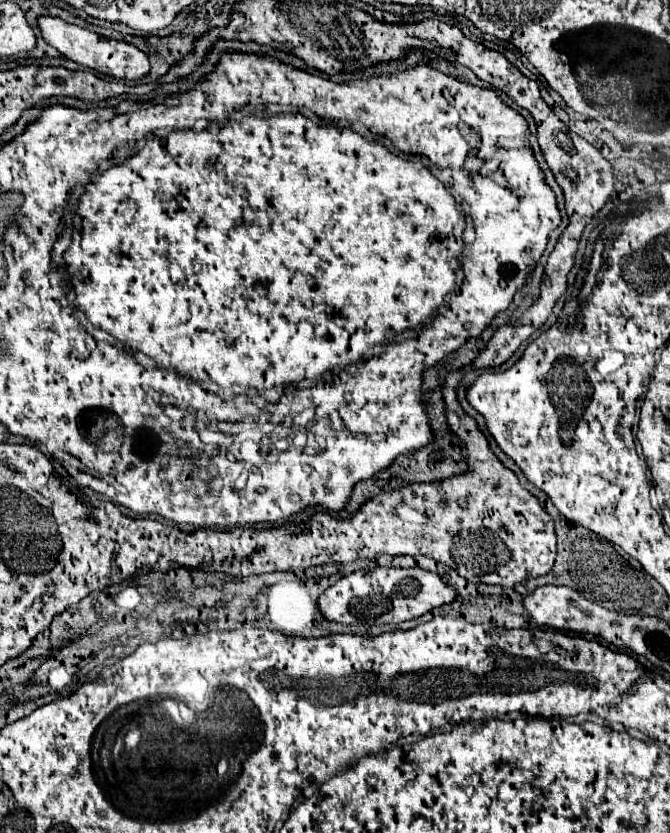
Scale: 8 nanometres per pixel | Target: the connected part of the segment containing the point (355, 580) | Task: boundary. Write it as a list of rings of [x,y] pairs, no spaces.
[[[374,568],[356,570],[342,576],[320,598],[318,606],[326,620],[340,624],[402,624],[414,620],[438,606],[452,604],[458,598],[458,590],[444,582],[438,574],[422,568]]]

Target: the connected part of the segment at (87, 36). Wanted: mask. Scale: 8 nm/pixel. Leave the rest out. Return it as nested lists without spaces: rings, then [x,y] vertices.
[[[52,16],[38,18],[38,26],[42,30],[44,40],[50,46],[60,50],[66,58],[70,58],[70,60],[74,60],[74,62],[78,62],[78,64],[82,64],[86,68],[92,68],[98,74],[106,74],[106,76],[112,76],[112,78],[118,78],[118,80],[140,80],[150,72],[148,56],[142,50],[138,50],[136,46],[132,46],[132,44],[104,38],[104,36],[94,34],[94,32],[90,32],[86,28],[68,24],[64,20],[52,18]]]

